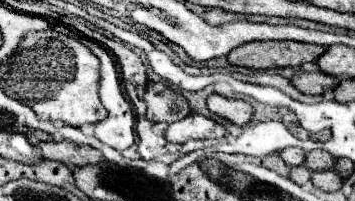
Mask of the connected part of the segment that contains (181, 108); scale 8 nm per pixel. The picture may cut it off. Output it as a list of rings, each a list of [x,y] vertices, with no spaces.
[[[149,83],[145,91],[145,105],[149,121],[173,123],[191,113],[187,99],[181,93],[175,93],[165,83]]]

